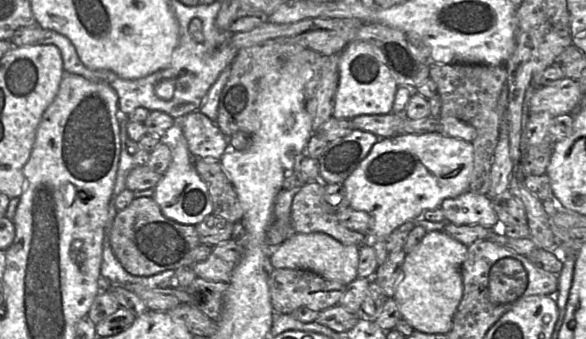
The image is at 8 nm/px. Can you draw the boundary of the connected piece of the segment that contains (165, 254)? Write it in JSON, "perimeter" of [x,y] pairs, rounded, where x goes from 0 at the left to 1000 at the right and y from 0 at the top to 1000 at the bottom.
{"perimeter":[[[259,581],[230,584],[224,602],[201,622],[189,678],[189,723],[195,749],[212,794],[230,814],[261,814],[283,796],[300,796],[302,811],[328,776],[331,737],[341,723],[334,667],[314,664],[287,646]]]}

